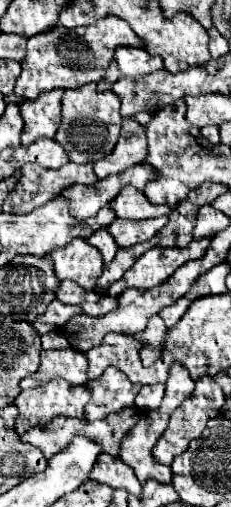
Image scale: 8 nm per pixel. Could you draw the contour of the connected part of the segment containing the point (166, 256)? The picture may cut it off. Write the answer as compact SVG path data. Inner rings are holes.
M204 237L200 241L192 241L184 249L180 249L180 247L150 249L140 259L136 259L136 263L122 275L122 279L112 283L112 287L108 287L106 293L116 297L128 287L152 289L152 287L164 283L182 263L200 259L200 255L204 255L208 245L210 245L210 237Z

